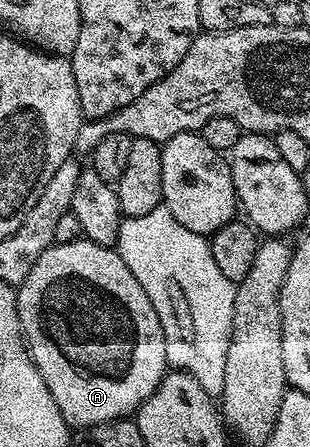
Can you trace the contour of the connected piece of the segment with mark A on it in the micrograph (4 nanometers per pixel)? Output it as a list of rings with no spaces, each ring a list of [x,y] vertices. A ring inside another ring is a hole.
[[[82,236],[67,244],[54,244],[39,256],[35,268],[31,268],[27,280],[16,287],[17,315],[21,325],[21,337],[25,339],[25,348],[28,350],[35,368],[39,368],[39,376],[43,376],[43,384],[47,384],[47,392],[55,396],[55,404],[59,404],[59,412],[63,412],[63,420],[70,428],[88,428],[98,426],[104,422],[115,422],[118,418],[129,418],[136,415],[137,410],[159,388],[159,384],[165,379],[167,373],[167,348],[163,336],[163,324],[159,324],[159,316],[147,300],[147,292],[143,292],[143,284],[131,276],[131,268],[123,264],[123,260],[117,255],[116,249],[111,246],[100,246]]]

